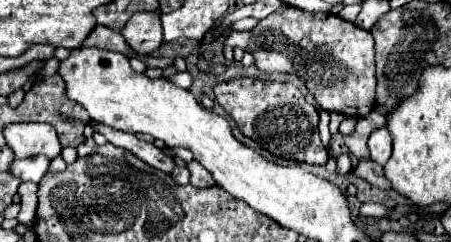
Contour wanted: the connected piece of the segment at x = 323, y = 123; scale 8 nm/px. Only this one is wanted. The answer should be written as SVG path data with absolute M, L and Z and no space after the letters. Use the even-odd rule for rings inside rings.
M319 110L319 134L321 134L321 142L325 142L325 146L329 146L331 140L331 132L329 132L329 112L327 110Z

